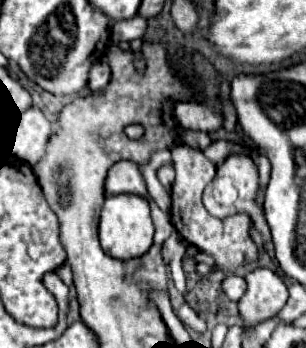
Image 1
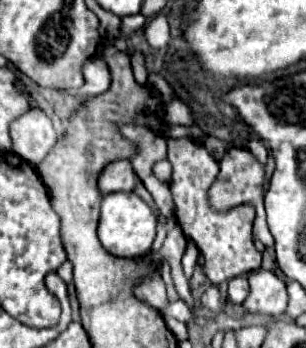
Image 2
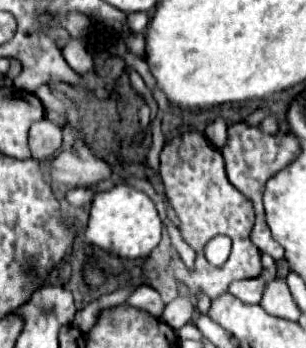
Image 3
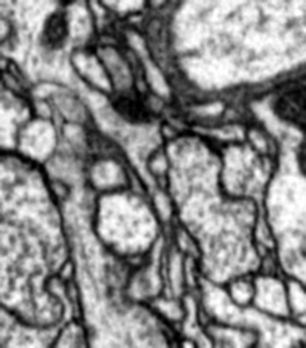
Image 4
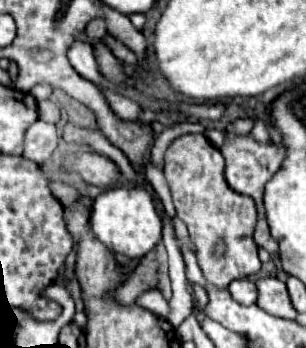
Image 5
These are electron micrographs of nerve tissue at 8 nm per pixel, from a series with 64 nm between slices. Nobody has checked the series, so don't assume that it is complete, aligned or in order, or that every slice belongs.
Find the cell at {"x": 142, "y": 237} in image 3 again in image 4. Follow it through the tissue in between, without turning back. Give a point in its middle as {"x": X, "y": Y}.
{"x": 128, "y": 225}

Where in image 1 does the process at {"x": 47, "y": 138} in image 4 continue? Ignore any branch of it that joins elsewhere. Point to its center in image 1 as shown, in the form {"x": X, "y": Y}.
{"x": 27, "y": 133}

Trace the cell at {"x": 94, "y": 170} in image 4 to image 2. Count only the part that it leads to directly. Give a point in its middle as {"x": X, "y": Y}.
{"x": 120, "y": 176}

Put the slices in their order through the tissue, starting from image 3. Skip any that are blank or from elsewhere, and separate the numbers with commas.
3, 5, 4, 2, 1

